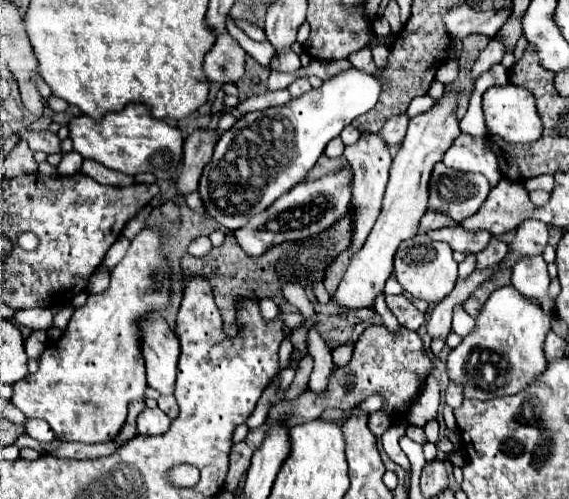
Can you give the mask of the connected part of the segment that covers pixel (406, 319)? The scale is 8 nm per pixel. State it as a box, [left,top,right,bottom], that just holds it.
[385,294,425,330]

